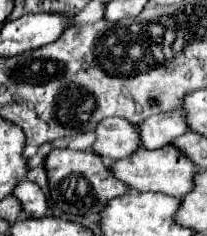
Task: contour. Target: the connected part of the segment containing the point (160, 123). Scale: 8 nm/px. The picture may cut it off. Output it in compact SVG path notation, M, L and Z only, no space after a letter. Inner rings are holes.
M165 112L165 114L151 116L151 118L143 120L137 128L139 128L139 136L141 136L141 146L145 150L161 148L161 146L169 144L171 140L175 140L177 136L187 132L183 112Z

